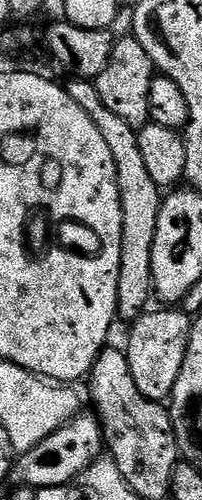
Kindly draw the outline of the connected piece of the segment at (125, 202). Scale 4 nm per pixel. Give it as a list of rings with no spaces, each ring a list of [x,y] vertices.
[[[73,80],[68,83],[67,89],[71,100],[79,104],[79,108],[86,110],[95,124],[99,128],[103,140],[107,140],[107,148],[111,148],[111,160],[115,160],[115,172],[117,173],[117,183],[119,184],[119,200],[121,201],[121,211],[123,212],[123,236],[121,237],[121,263],[119,264],[119,292],[117,293],[117,312],[122,319],[126,318],[126,323],[132,324],[150,309],[149,298],[154,297],[153,277],[151,276],[151,248],[155,244],[155,228],[159,224],[159,212],[163,201],[163,190],[151,180],[151,175],[147,173],[147,167],[143,161],[143,155],[139,153],[138,131],[127,120],[115,116],[107,104],[103,104],[103,96],[99,96],[96,85],[89,80]]]

